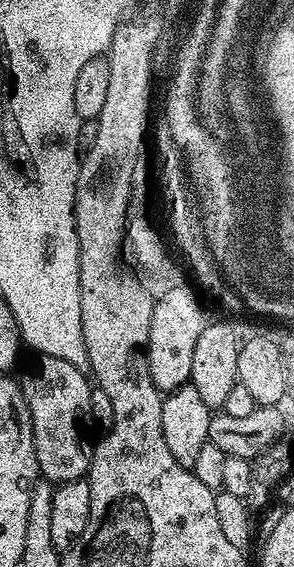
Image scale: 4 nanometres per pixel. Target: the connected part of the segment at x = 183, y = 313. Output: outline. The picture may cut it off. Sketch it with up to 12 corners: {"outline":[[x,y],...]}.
{"outline":[[188,285],[155,298],[148,366],[157,389],[192,380],[206,324]]}

